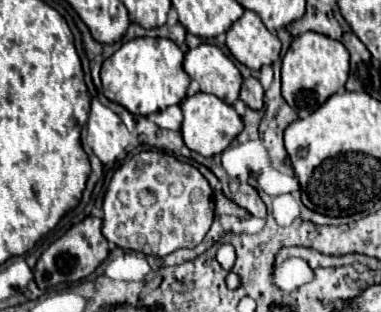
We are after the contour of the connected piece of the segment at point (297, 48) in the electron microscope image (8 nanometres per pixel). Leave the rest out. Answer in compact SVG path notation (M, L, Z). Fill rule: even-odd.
M304 32L296 36L282 58L282 96L284 100L302 114L314 112L322 106L332 94L344 88L348 78L348 50L324 34Z

